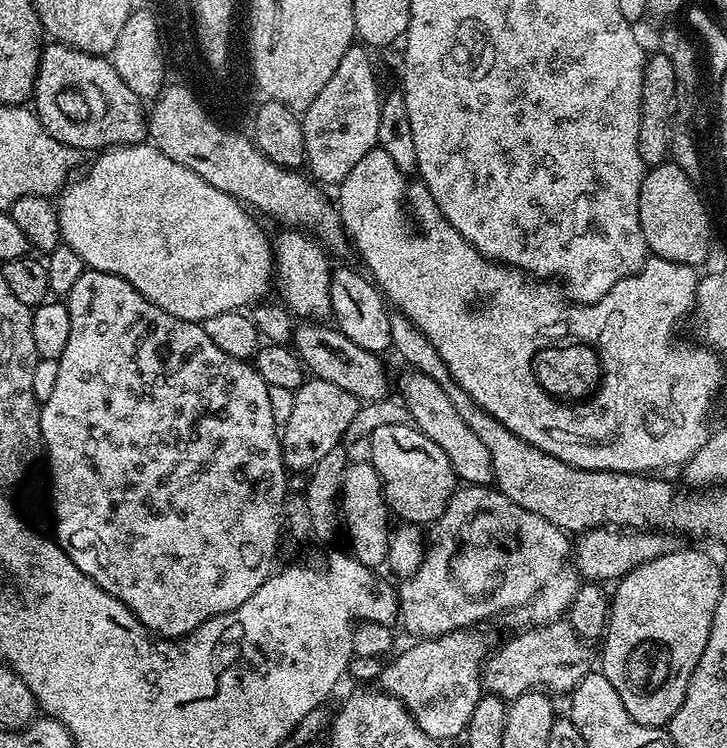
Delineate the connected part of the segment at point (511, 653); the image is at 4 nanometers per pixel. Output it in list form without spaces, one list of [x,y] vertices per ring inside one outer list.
[[[553,622],[534,628],[534,632],[524,632],[514,640],[508,640],[500,649],[489,655],[484,662],[482,673],[482,684],[493,696],[500,696],[504,701],[511,702],[518,699],[524,692],[535,692],[537,690],[547,690],[549,693],[556,692],[571,693],[572,689],[582,682],[582,678],[588,672],[593,671],[594,656],[589,641],[582,640],[578,634],[566,622]]]

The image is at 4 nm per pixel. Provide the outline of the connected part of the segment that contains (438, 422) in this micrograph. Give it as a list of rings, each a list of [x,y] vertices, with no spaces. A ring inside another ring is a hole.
[[[415,370],[406,372],[408,373],[400,380],[398,396],[408,408],[411,423],[419,428],[422,434],[426,434],[426,438],[442,446],[446,458],[450,458],[450,466],[465,485],[491,485],[493,483],[491,456],[489,450],[486,450],[485,443],[470,430],[469,426],[466,426],[465,422],[462,422],[442,386],[422,372]]]

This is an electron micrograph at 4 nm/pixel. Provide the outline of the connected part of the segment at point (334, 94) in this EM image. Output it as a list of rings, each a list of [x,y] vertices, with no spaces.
[[[362,44],[349,47],[325,89],[302,114],[306,168],[309,175],[324,186],[338,186],[355,163],[377,147],[382,94],[378,92],[374,64],[367,51],[369,49]]]

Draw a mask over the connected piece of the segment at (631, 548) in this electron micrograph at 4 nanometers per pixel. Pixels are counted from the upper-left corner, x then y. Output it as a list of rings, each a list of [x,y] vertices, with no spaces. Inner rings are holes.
[[[619,527],[591,528],[574,544],[574,567],[588,582],[619,581],[639,564],[650,562],[659,556],[677,551],[678,544],[671,535],[660,530],[621,530]],[[673,540],[673,541],[672,541]]]

